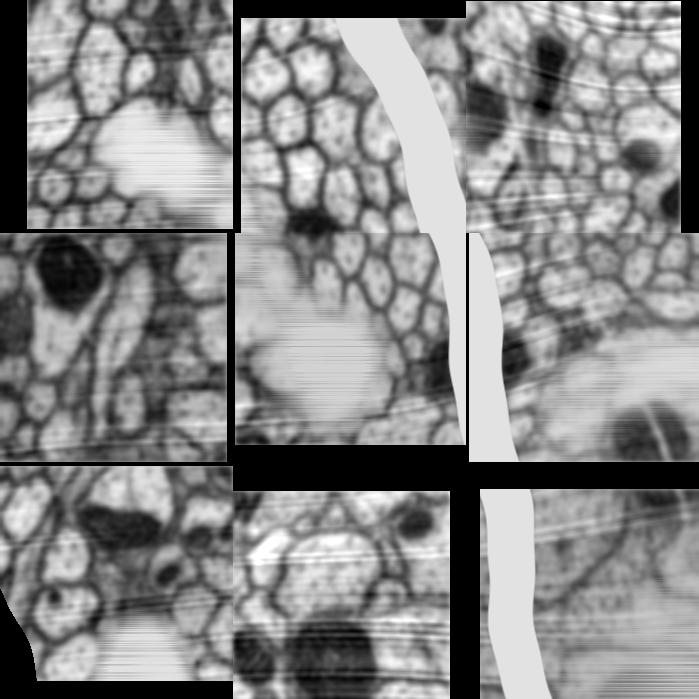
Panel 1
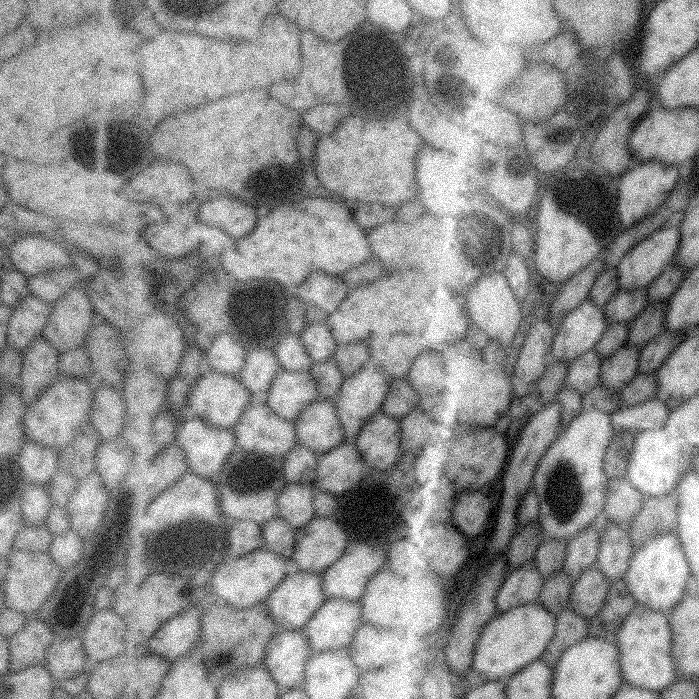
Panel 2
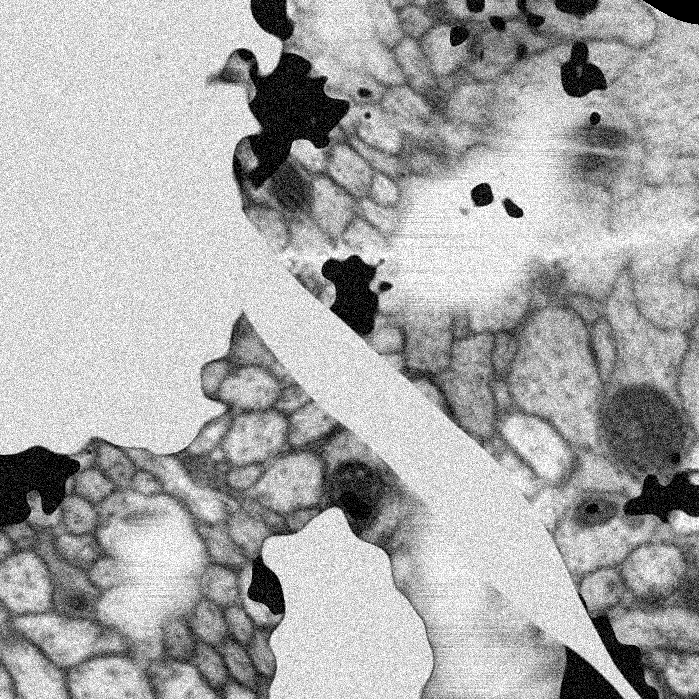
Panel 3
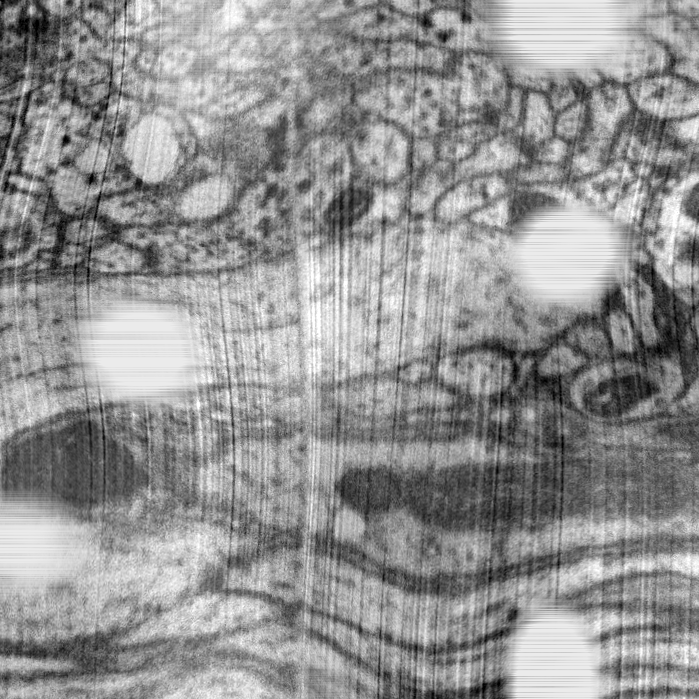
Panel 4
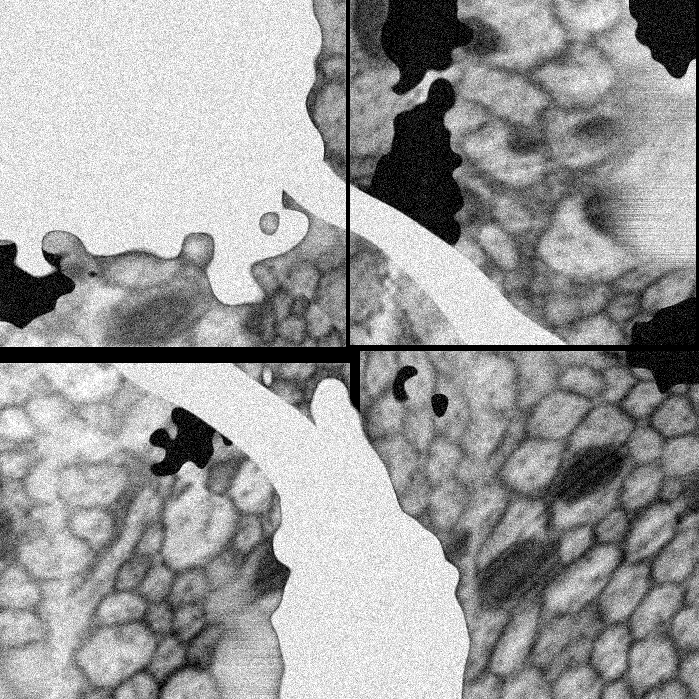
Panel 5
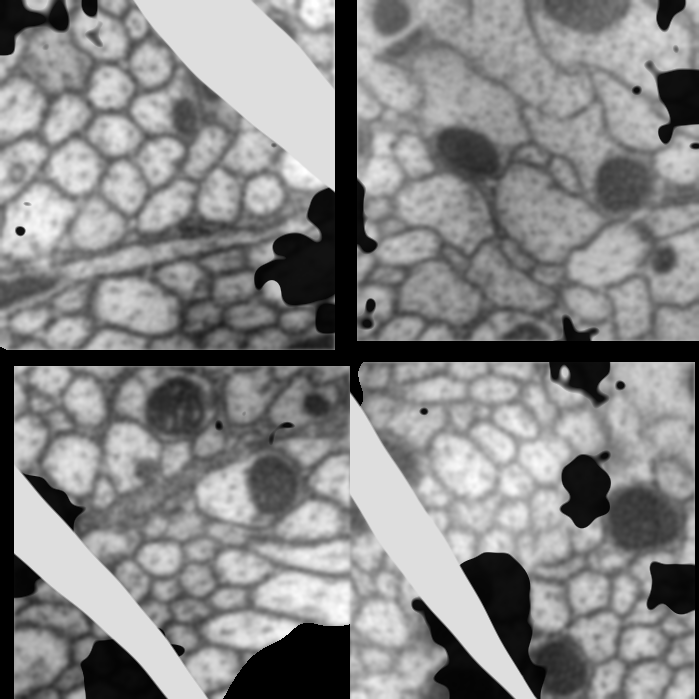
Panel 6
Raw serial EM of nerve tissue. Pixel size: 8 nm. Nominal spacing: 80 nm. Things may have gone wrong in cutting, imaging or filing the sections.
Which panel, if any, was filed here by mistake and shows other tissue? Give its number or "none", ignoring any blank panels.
4

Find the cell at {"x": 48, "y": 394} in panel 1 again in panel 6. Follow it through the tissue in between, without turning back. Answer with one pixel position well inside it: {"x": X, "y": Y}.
{"x": 132, "y": 585}

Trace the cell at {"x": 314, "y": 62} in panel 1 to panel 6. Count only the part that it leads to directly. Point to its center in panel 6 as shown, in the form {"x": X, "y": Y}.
{"x": 68, "y": 116}

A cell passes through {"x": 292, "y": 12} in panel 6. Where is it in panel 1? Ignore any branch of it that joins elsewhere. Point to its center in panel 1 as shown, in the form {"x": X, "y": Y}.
{"x": 346, "y": 247}

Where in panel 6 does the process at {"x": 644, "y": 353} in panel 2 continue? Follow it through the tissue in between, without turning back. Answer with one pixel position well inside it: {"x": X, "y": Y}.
{"x": 180, "y": 639}

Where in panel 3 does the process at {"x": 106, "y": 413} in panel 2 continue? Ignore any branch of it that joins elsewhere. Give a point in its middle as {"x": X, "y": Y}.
{"x": 330, "y": 70}

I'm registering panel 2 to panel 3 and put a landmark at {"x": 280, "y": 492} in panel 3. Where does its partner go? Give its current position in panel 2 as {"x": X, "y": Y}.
{"x": 505, "y": 314}

